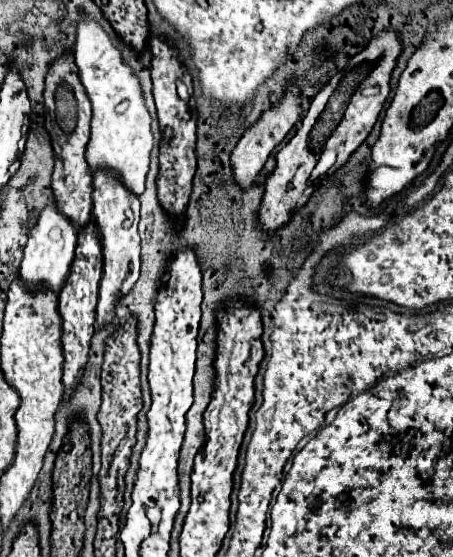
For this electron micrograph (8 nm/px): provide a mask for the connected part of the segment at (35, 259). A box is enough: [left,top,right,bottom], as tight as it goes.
[20,199,78,293]

